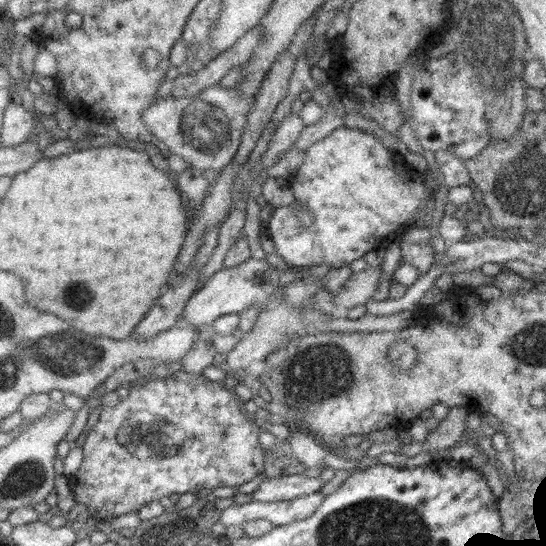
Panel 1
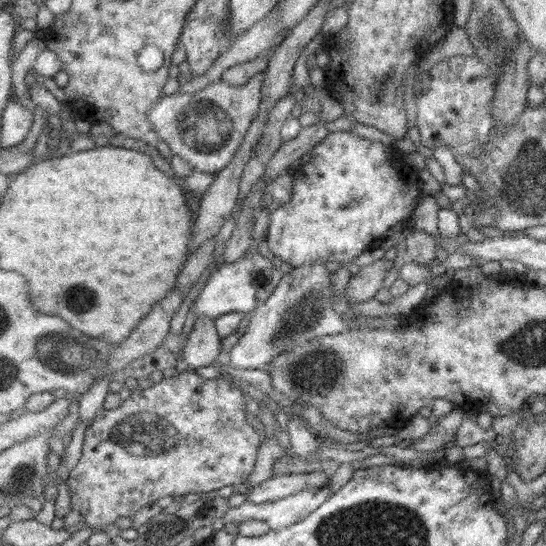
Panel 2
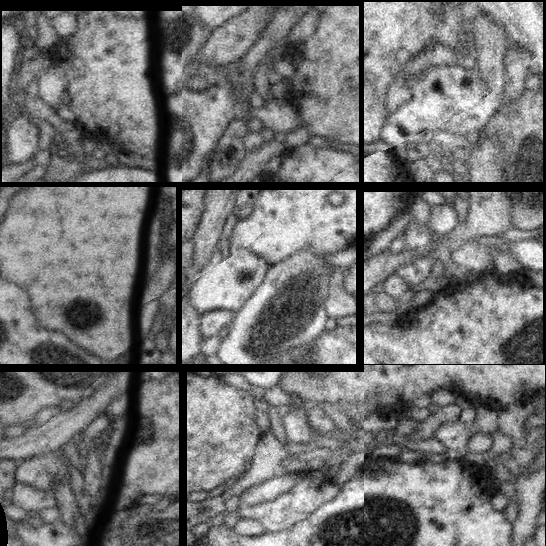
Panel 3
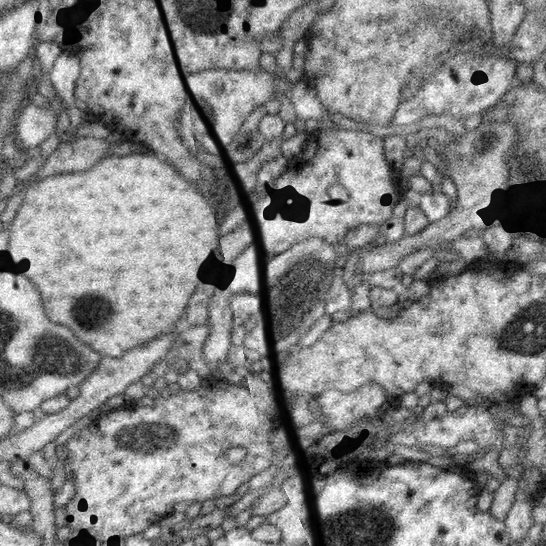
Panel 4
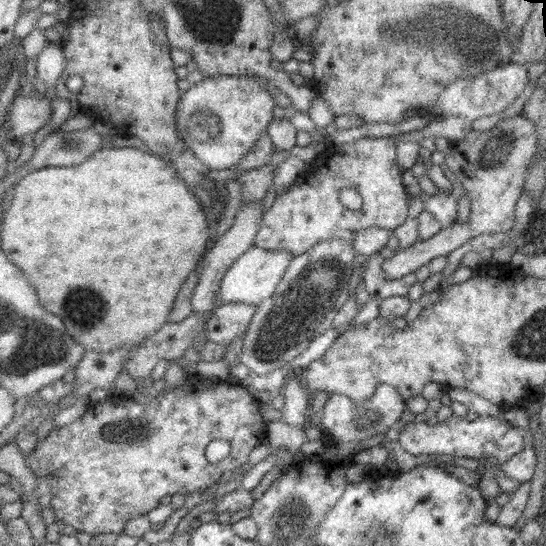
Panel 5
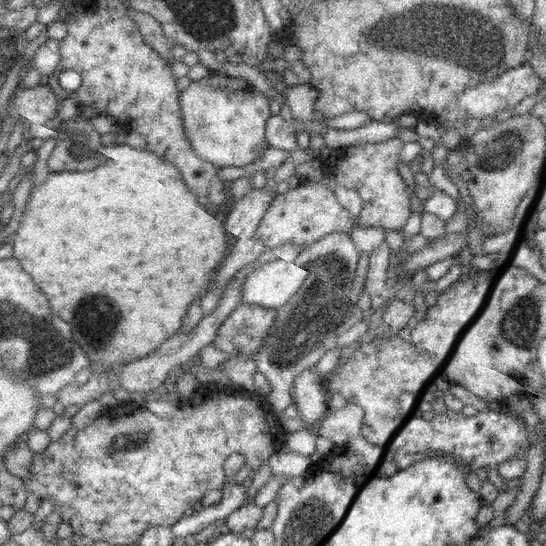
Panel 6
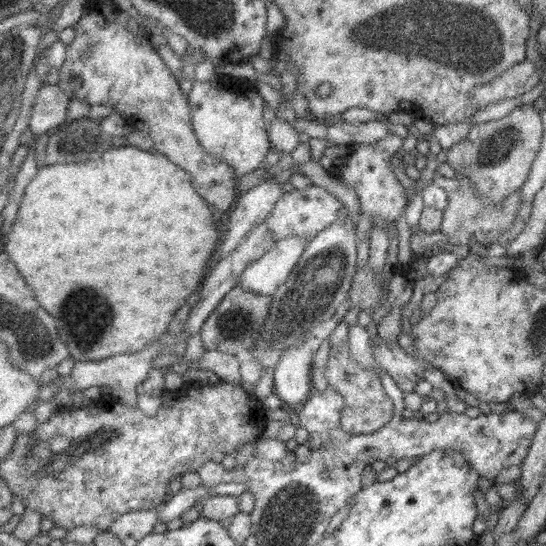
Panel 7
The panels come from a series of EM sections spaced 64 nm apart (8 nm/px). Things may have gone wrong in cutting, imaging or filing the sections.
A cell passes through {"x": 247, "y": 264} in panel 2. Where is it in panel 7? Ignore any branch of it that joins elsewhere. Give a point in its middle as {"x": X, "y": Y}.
{"x": 268, "y": 274}

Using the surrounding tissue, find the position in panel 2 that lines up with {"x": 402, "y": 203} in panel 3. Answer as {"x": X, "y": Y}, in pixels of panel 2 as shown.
{"x": 410, "y": 202}

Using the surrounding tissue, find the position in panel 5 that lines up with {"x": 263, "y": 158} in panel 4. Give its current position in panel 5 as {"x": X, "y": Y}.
{"x": 279, "y": 164}

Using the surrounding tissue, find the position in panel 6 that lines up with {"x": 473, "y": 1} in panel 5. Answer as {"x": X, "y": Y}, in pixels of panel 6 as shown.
{"x": 475, "y": 3}

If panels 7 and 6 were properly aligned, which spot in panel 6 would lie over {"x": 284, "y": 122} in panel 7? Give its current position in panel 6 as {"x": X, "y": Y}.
{"x": 283, "y": 122}

